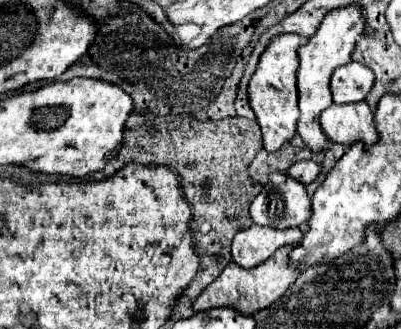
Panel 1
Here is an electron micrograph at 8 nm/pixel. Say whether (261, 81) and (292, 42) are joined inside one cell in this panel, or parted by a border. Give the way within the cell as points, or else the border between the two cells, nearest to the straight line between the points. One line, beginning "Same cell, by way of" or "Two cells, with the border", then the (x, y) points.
Same cell, by way of (262, 79), (274, 69)

